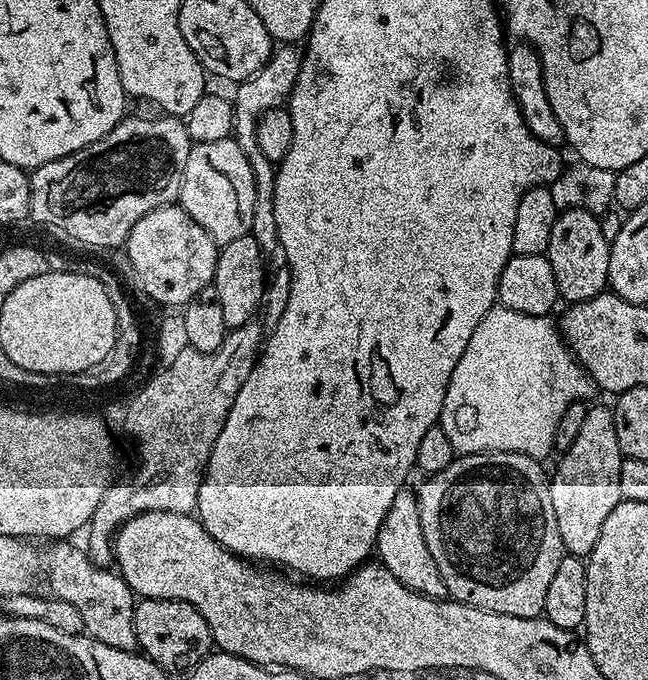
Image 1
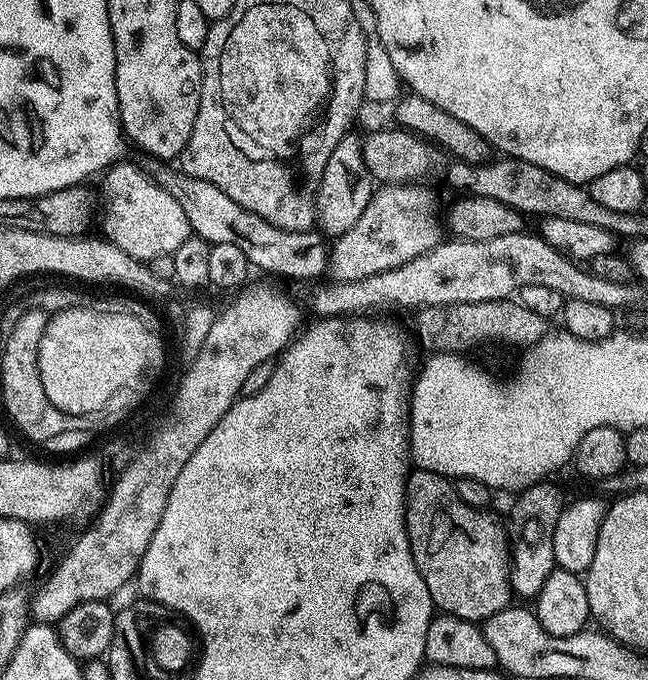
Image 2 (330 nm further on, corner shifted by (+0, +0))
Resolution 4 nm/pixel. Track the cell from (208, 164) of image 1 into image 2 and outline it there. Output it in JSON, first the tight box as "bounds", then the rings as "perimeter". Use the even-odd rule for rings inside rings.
{"bounds":[103,162,193,262],"perimeter":[[[117,162],[103,173],[104,196],[108,199],[108,213],[104,216],[103,235],[113,241],[135,260],[150,262],[159,256],[171,256],[193,235],[182,206],[156,185],[151,175],[143,176],[129,162]]]}

